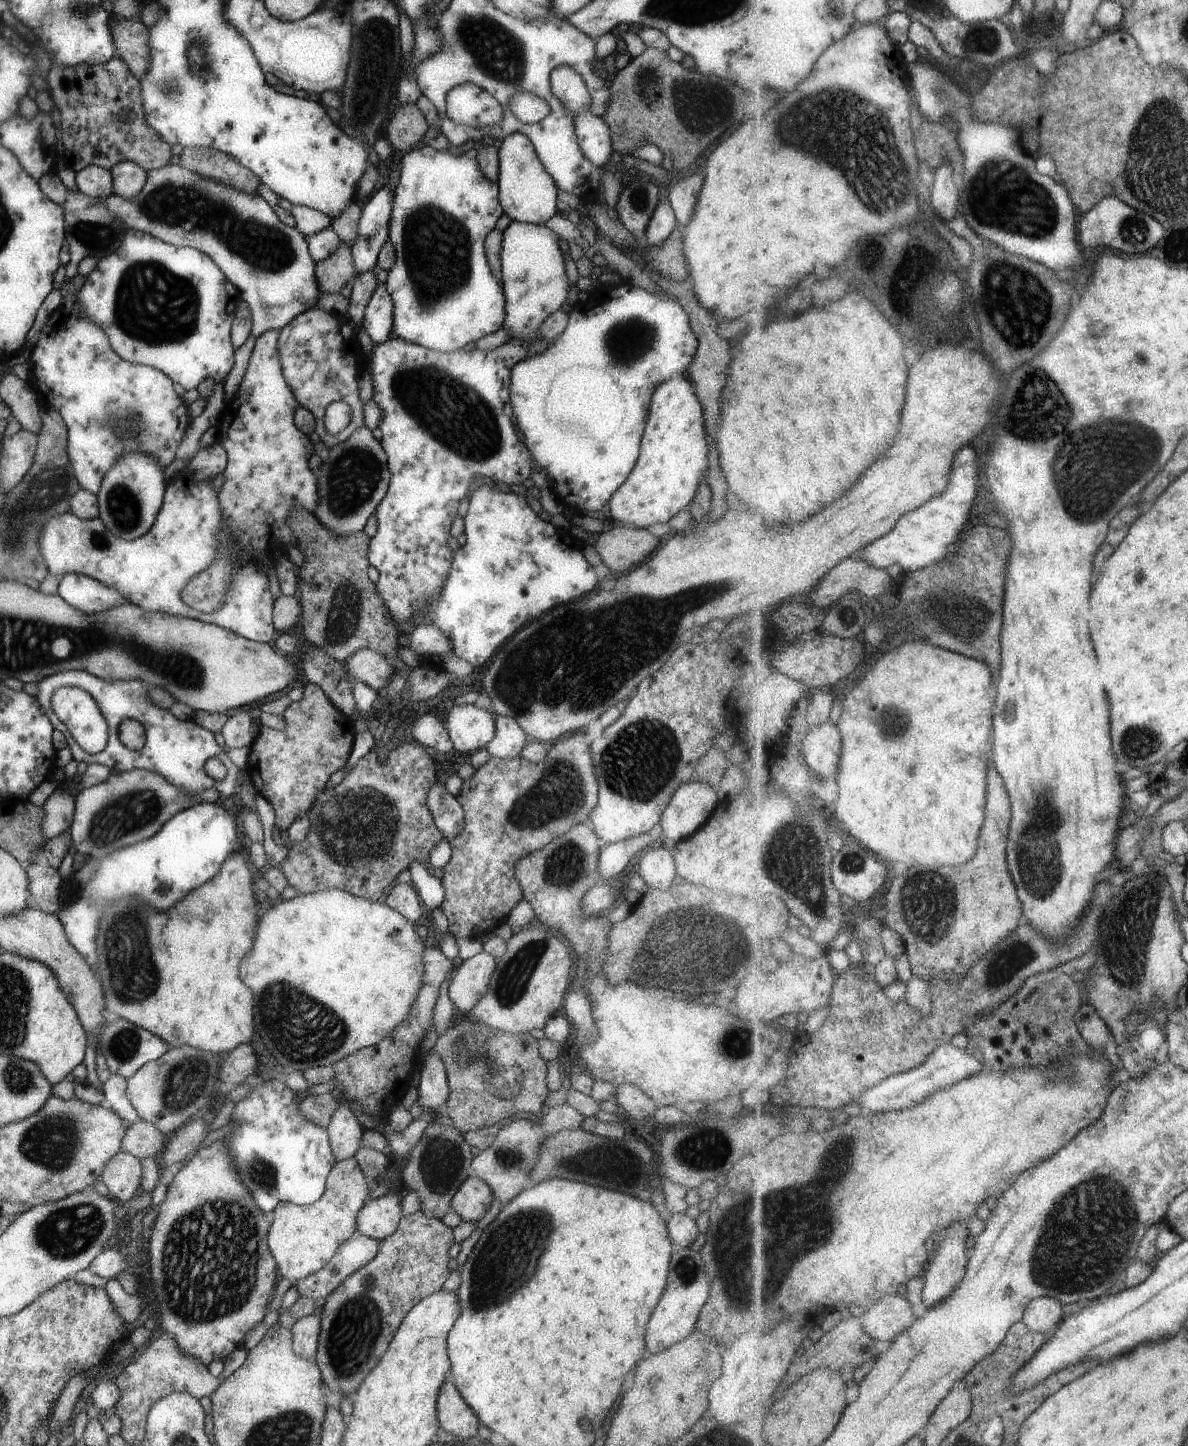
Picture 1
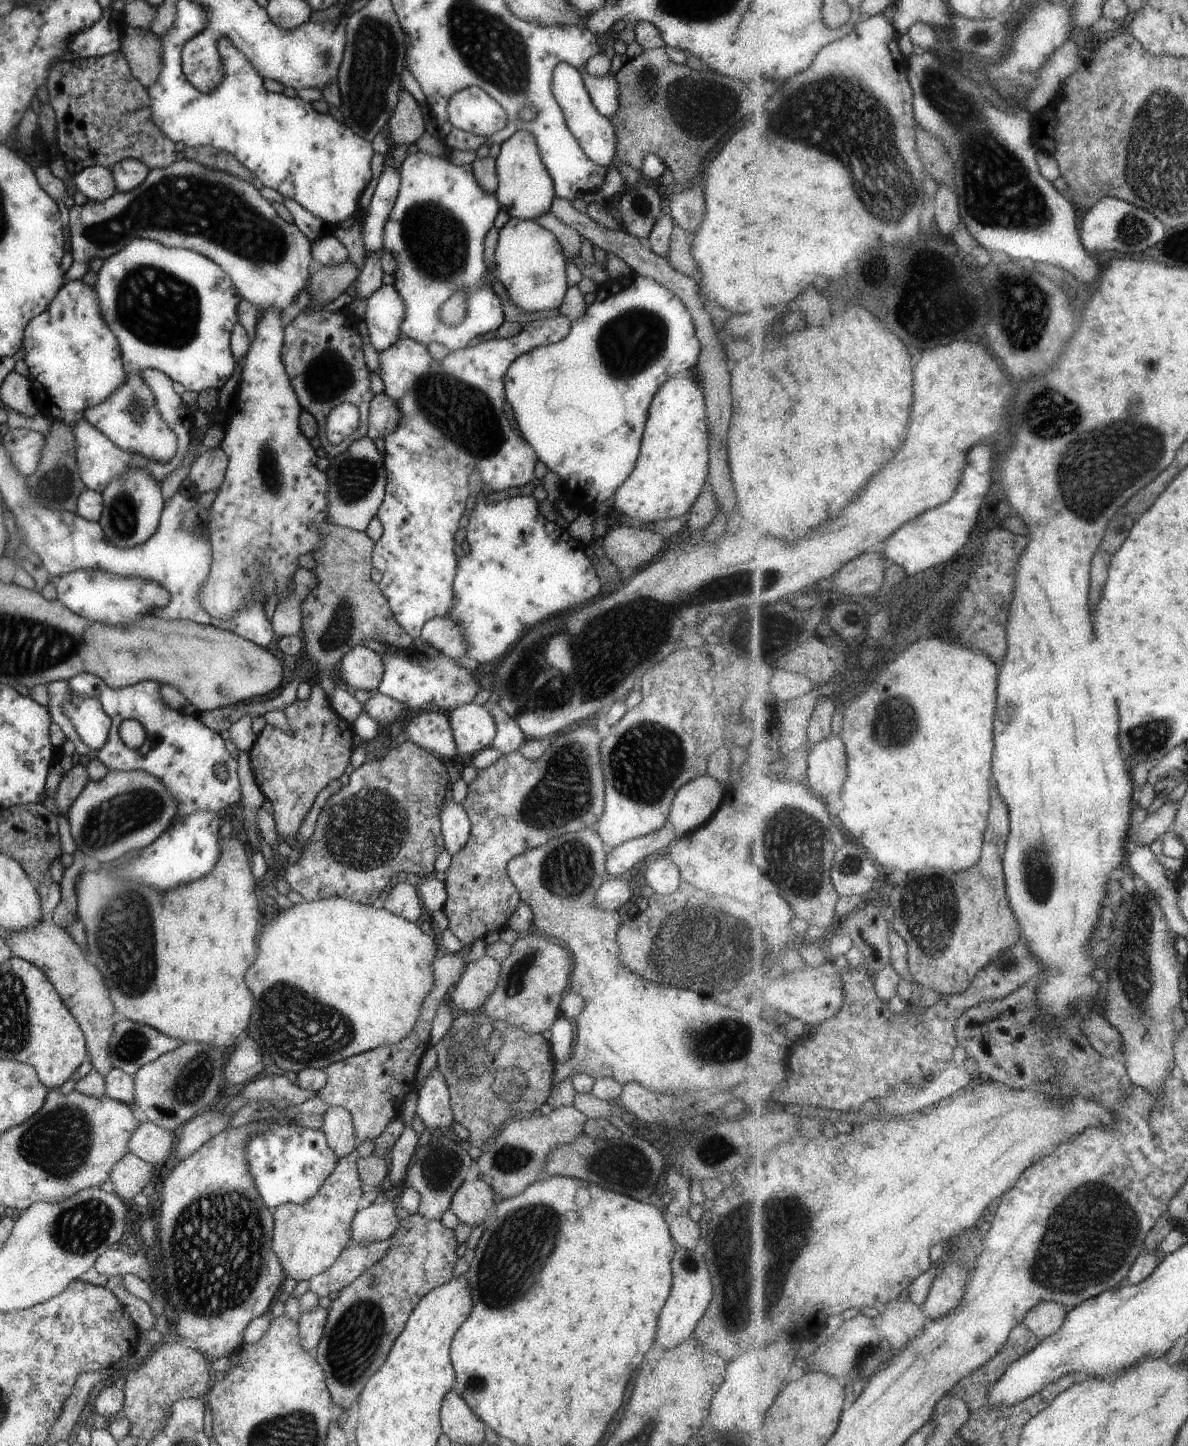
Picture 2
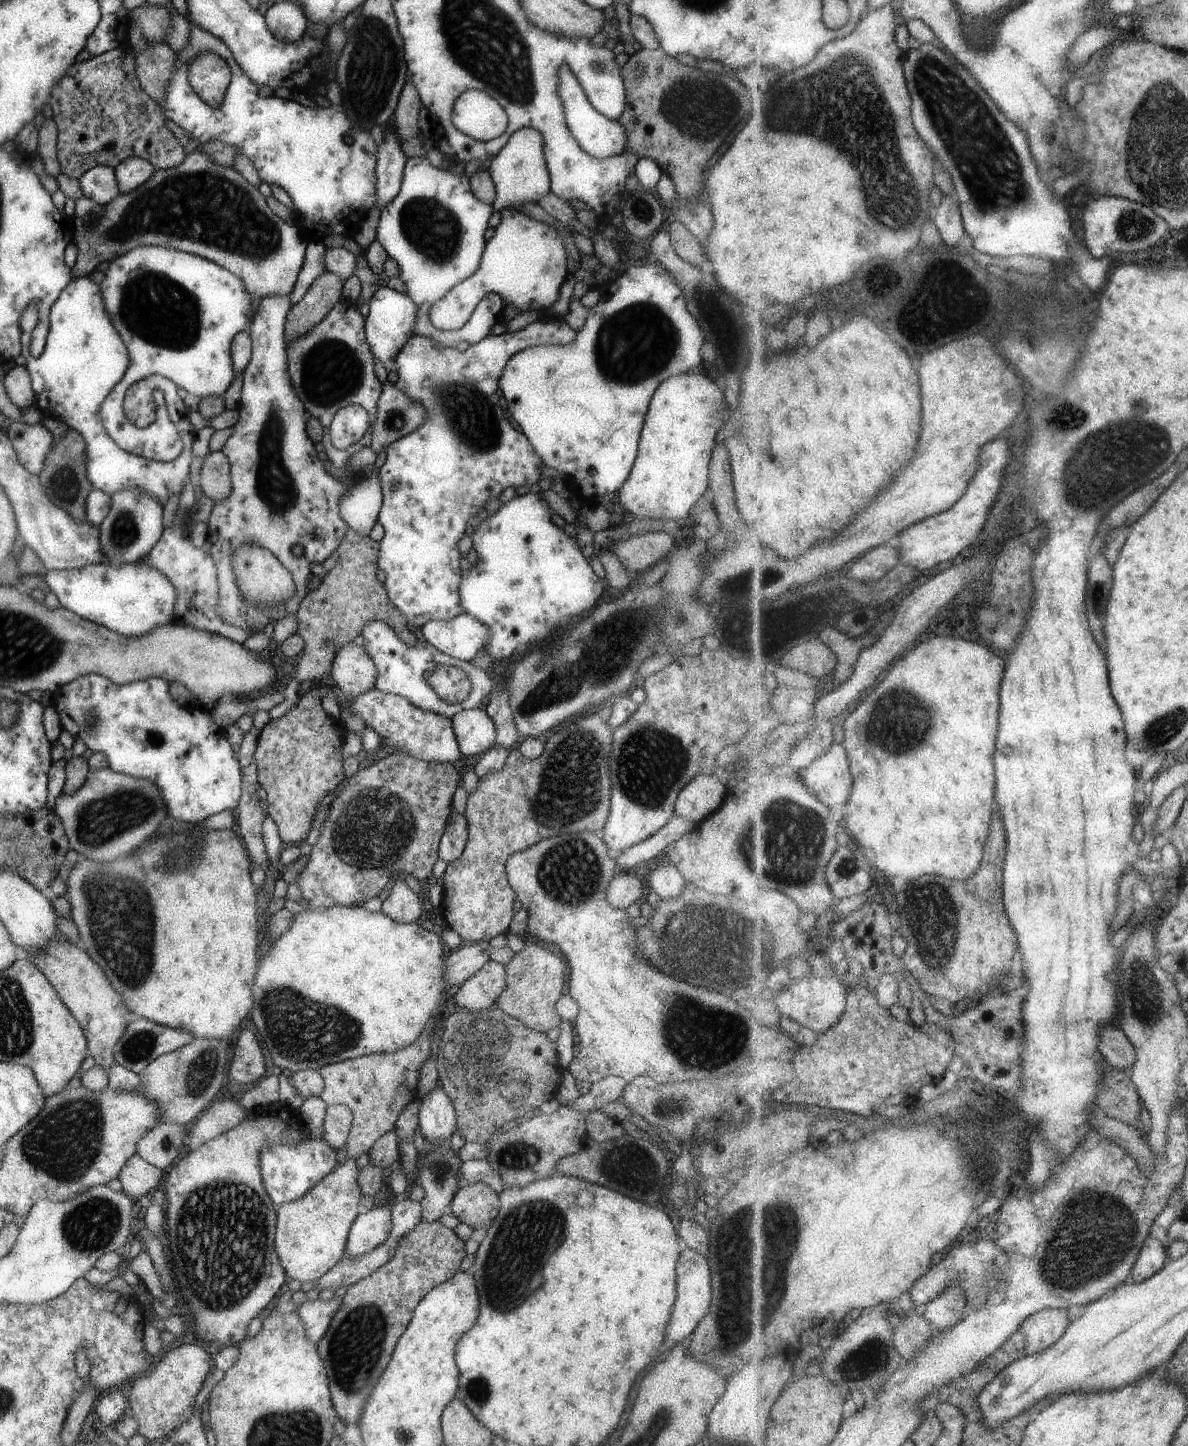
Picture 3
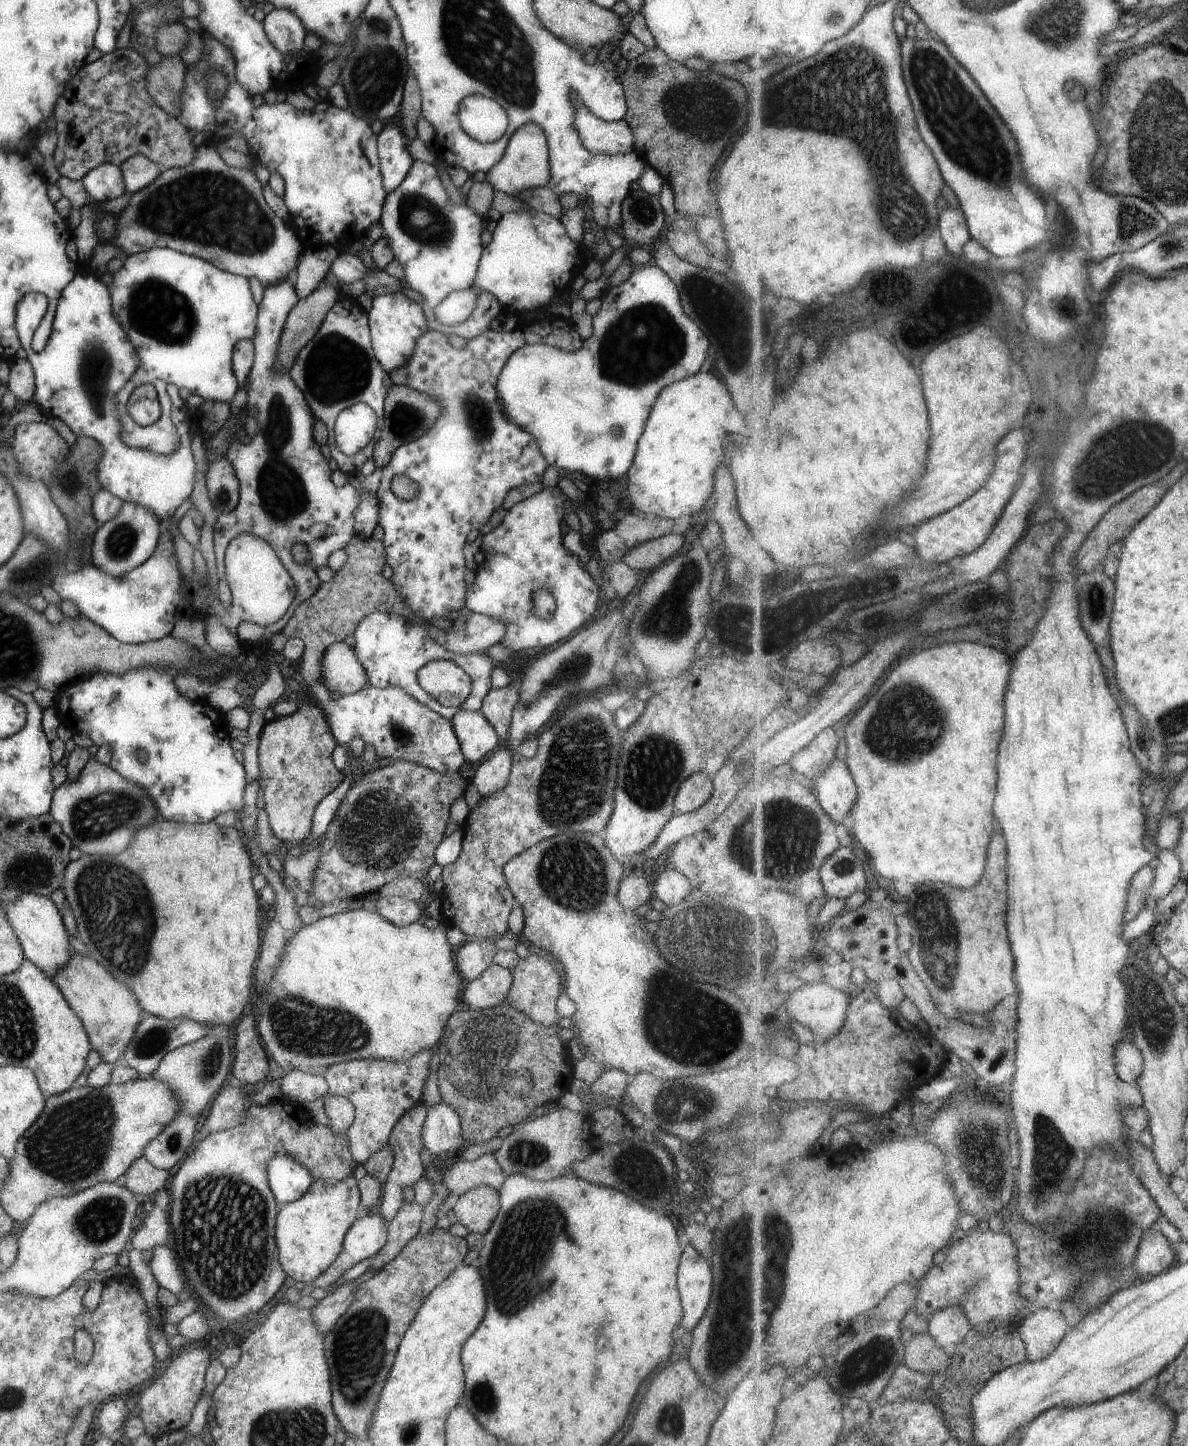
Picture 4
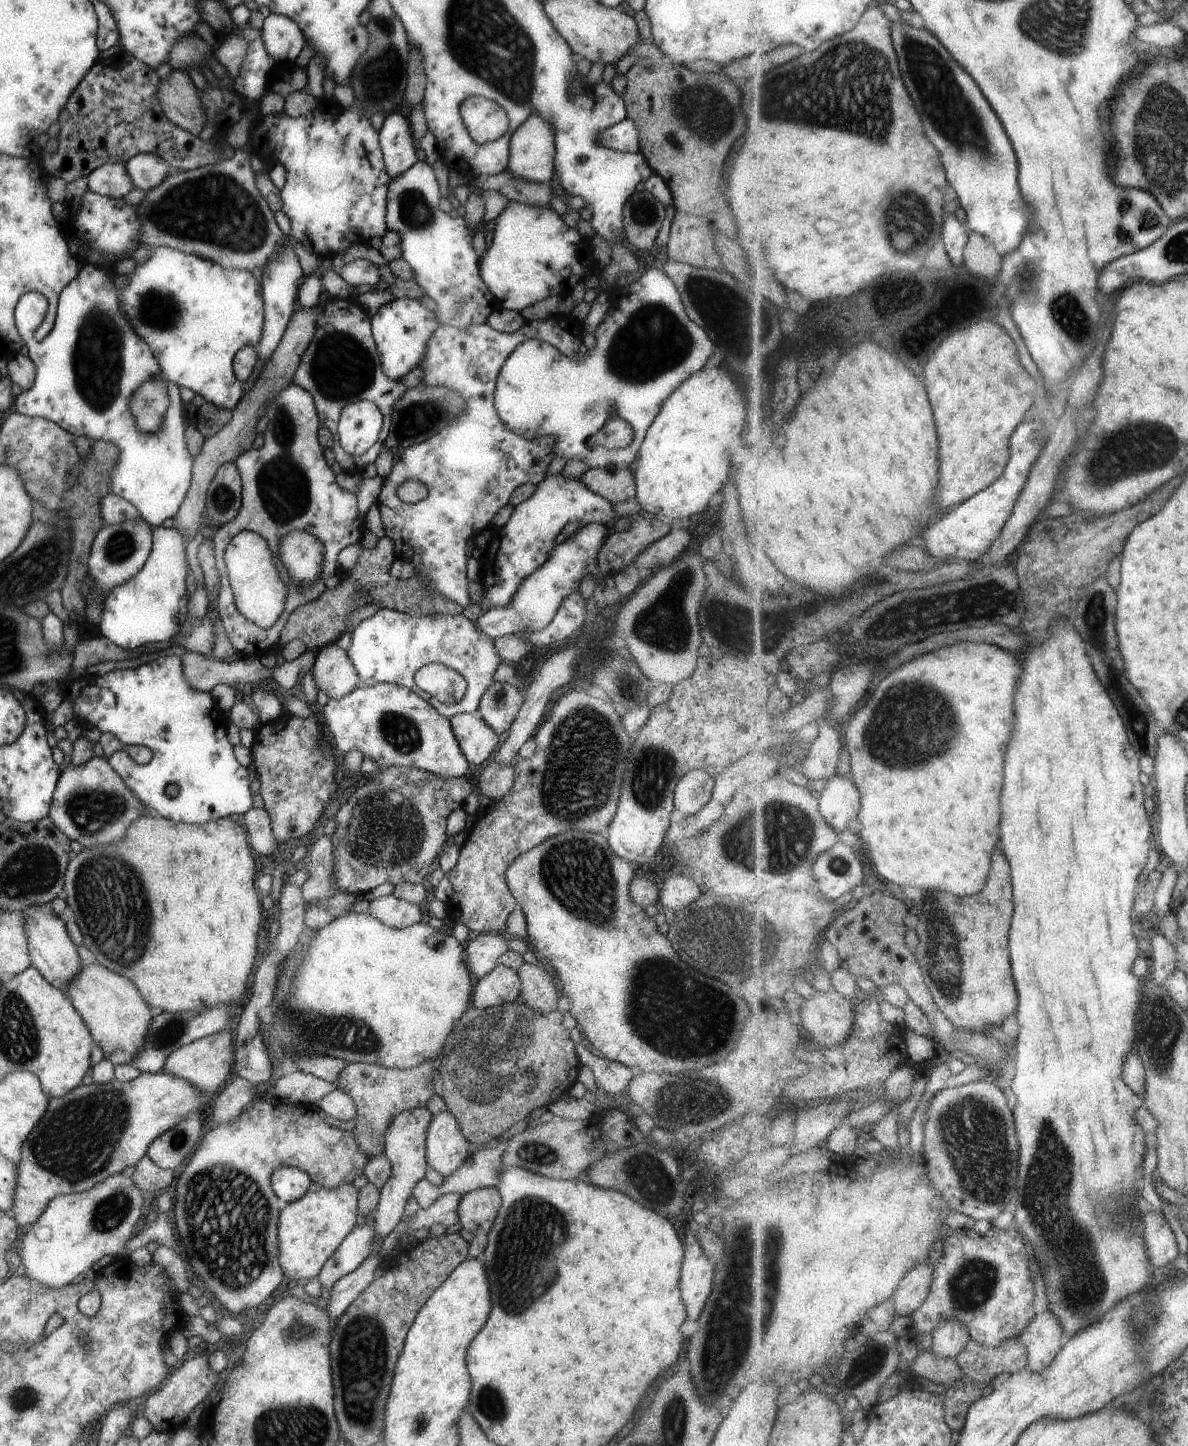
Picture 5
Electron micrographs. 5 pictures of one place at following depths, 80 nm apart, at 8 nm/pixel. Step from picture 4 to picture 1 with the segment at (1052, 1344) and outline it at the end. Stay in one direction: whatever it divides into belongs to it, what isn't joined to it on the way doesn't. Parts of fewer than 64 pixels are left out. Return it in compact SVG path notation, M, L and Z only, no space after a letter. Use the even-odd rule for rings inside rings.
M1037 1298L1027 1304L1026 1316L1023 1316L1023 1322L1034 1332L1056 1331L1060 1323L1065 1319L1067 1311L1067 1308L1055 1298Z

